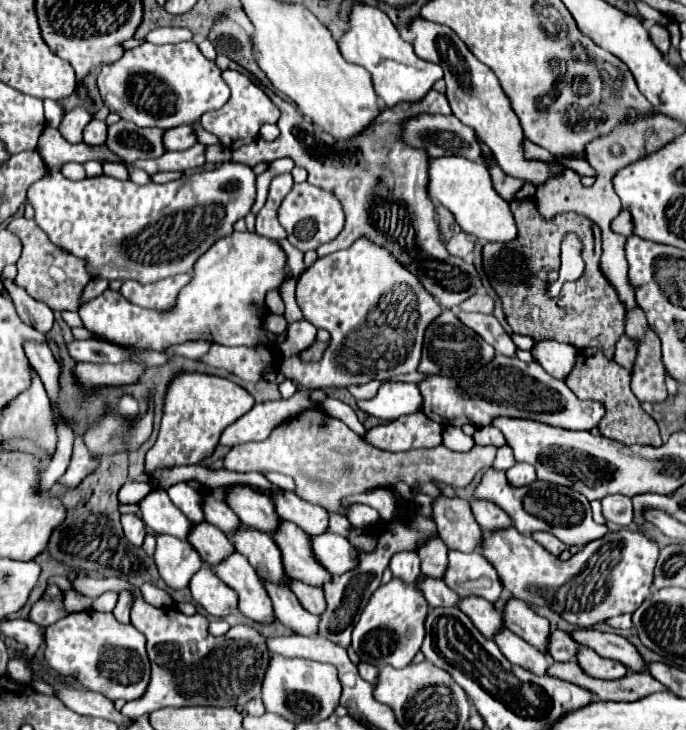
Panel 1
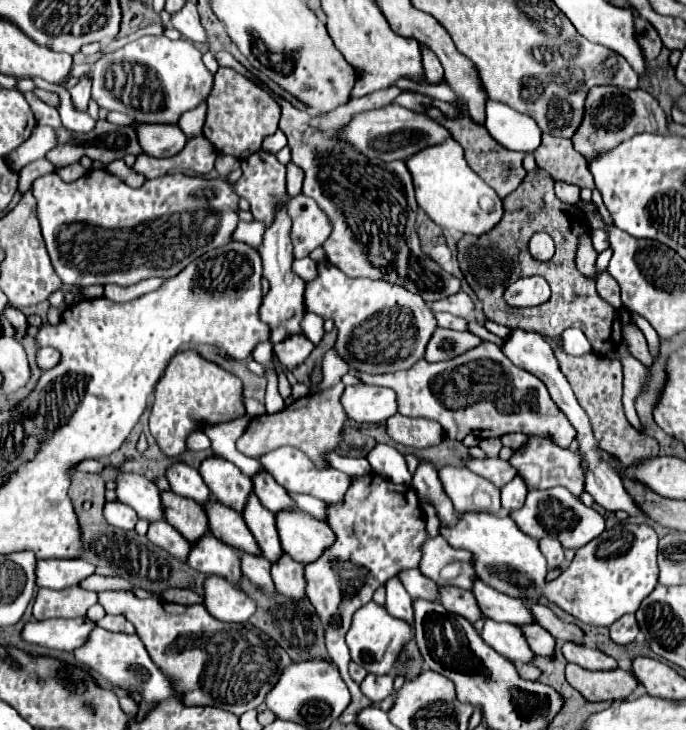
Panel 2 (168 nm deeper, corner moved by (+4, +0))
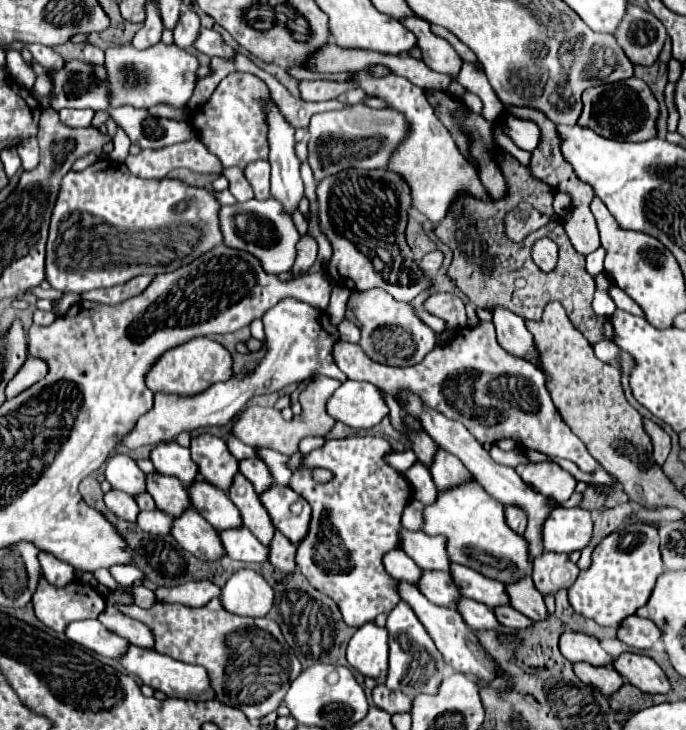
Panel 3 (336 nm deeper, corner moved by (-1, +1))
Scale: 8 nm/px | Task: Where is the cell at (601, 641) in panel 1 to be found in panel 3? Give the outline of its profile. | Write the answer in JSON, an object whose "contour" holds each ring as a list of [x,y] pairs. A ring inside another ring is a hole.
{"contour":[[[528,574],[524,578],[520,578],[518,582],[506,584],[506,594],[510,598],[510,604],[516,610],[520,610],[524,616],[528,616],[530,620],[548,616],[544,598],[542,598],[542,594],[538,594],[538,590],[534,590],[534,582]]]}

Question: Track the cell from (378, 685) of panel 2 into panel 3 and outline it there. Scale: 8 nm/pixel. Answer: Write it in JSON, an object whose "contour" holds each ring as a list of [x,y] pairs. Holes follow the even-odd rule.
{"contour":[[[378,684],[372,690],[372,700],[374,700],[374,704],[378,708],[386,710],[388,714],[410,714],[412,712],[412,700],[410,700],[410,696],[386,690],[382,684]]]}

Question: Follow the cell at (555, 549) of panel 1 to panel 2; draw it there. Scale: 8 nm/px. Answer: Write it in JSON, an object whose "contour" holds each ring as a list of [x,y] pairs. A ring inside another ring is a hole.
{"contour":[[[543,537],[539,541],[539,547],[541,547],[541,551],[543,551],[549,567],[561,567],[563,565],[563,545],[557,539]]]}

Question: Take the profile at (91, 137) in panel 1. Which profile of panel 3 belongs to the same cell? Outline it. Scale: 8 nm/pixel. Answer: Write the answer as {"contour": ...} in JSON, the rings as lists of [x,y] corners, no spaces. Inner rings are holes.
{"contour":[[[60,110],[60,122],[70,126],[70,128],[86,128],[90,126],[94,112],[92,110]]]}

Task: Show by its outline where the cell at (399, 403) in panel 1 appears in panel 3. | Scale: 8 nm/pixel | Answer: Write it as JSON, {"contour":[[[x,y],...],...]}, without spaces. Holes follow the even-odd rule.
{"contour":[[[346,380],[328,398],[326,412],[350,428],[372,428],[388,416],[388,406],[374,384]]]}

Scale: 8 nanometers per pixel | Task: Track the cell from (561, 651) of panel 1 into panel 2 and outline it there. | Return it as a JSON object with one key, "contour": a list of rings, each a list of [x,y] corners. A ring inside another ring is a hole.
{"contour":[[[533,623],[533,627],[521,627],[521,631],[525,633],[525,639],[535,655],[551,657],[555,653],[553,635],[549,631],[545,631],[543,627],[539,627],[539,623]]]}

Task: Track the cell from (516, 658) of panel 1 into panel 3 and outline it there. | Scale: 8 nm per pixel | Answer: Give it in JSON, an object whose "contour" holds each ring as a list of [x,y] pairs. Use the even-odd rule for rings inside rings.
{"contour":[[[460,596],[454,602],[458,614],[462,616],[462,620],[472,628],[472,630],[490,630],[494,626],[498,626],[498,620],[494,618],[494,612],[476,600],[470,600],[466,596]]]}

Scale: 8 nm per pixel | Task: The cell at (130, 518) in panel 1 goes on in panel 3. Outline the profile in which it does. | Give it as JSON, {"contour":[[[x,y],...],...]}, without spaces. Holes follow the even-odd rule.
{"contour":[[[110,490],[104,494],[104,502],[106,506],[118,516],[118,518],[124,518],[128,522],[136,522],[136,516],[138,516],[138,504],[136,500],[126,494],[126,492],[120,492],[120,490]]]}

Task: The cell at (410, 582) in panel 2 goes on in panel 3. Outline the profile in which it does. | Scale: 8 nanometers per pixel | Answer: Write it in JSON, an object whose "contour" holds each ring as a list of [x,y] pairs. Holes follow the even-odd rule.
{"contour":[[[400,548],[390,550],[384,554],[382,558],[386,572],[396,578],[396,580],[406,580],[406,582],[416,582],[422,574],[422,570],[418,570],[418,566],[414,566],[412,558],[406,558],[406,554],[402,554]]]}

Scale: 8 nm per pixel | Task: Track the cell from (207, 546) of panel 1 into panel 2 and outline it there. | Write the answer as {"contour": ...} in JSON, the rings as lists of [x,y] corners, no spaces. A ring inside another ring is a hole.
{"contour":[[[173,491],[161,493],[161,497],[165,503],[167,523],[171,523],[189,543],[197,543],[197,539],[209,533],[209,521],[201,505],[181,495],[175,495]]]}

